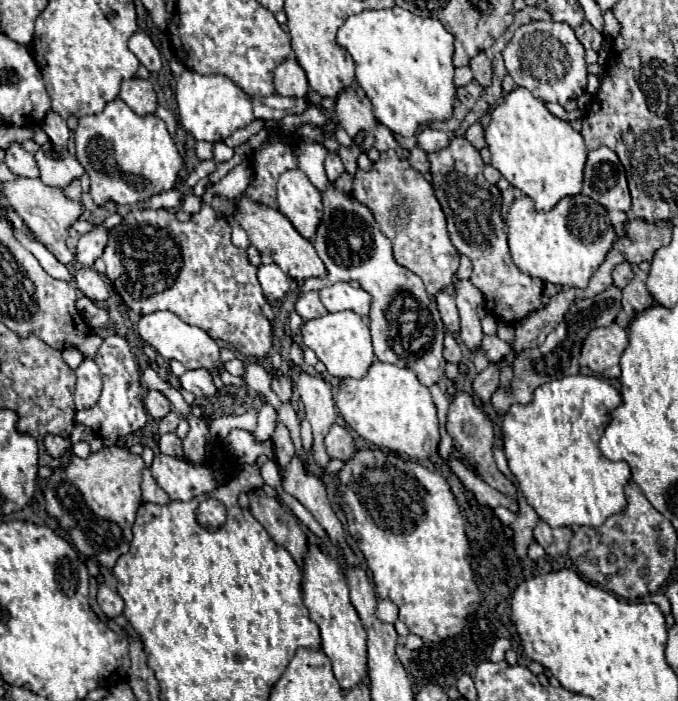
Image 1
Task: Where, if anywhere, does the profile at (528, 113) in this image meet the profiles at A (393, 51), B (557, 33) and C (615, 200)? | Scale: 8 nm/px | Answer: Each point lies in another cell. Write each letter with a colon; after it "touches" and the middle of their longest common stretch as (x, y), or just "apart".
A: apart
B: touches (532, 93)
C: touches (583, 171)

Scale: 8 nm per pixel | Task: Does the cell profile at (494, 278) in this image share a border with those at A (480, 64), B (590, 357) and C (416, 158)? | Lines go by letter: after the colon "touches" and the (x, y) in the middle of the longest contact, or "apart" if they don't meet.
A: apart
B: apart
C: touches (429, 162)

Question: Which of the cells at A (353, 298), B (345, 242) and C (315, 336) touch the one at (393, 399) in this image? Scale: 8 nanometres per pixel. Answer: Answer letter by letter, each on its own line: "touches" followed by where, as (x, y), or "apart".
A: apart
B: touches (407, 367)
C: touches (360, 377)

